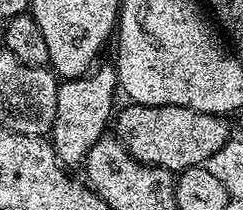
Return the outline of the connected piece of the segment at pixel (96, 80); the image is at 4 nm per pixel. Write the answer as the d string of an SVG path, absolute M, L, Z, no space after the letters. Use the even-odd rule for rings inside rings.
M113 65L91 69L80 78L63 81L58 88L56 120L52 131L54 150L58 161L67 168L81 167L92 144L107 131L106 121L115 113L114 90L119 89L118 72ZM99 69L99 70L98 70ZM111 113L111 114L110 114Z

